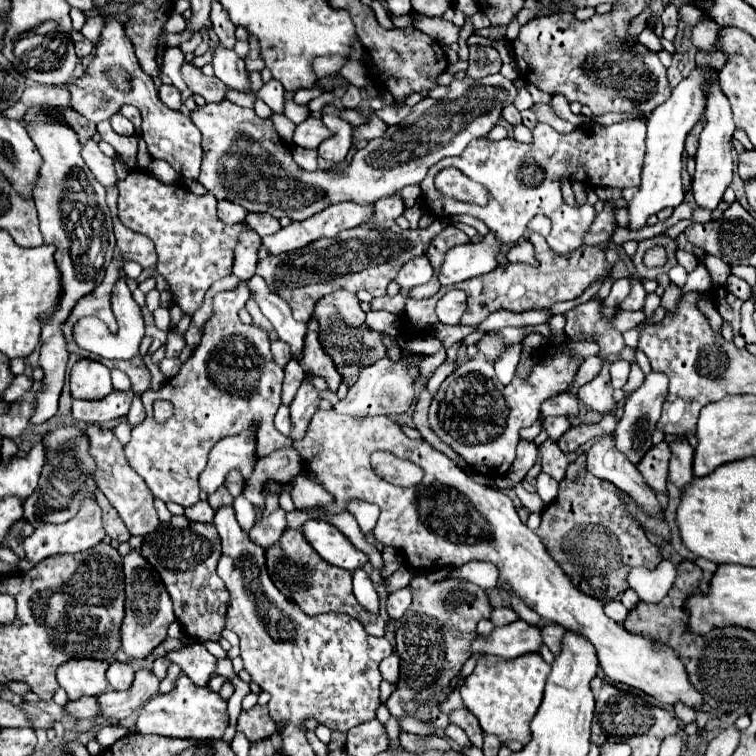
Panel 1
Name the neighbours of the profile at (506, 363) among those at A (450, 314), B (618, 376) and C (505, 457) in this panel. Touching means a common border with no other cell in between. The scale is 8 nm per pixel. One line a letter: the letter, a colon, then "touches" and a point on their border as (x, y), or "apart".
A: apart
B: apart
C: touches (499, 379)

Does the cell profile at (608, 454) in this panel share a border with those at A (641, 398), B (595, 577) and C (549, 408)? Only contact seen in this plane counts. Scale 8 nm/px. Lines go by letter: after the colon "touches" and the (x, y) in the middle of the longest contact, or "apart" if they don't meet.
A: touches (621, 451)
B: touches (599, 477)
C: apart

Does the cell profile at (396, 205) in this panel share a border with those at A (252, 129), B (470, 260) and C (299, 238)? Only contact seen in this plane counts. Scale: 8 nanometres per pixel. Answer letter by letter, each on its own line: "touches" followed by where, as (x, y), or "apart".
A: touches (386, 197)
B: apart
C: touches (371, 215)

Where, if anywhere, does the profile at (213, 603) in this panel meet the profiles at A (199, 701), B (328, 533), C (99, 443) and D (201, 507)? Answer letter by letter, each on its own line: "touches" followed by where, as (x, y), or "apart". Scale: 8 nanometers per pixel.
A: apart
B: apart
C: touches (155, 531)
D: touches (196, 521)

